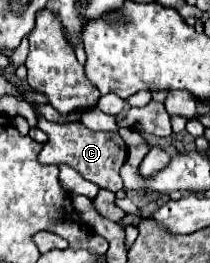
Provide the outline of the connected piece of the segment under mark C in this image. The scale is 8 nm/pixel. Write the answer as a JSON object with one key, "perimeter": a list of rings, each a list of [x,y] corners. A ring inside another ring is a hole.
{"perimeter":[[[37,115],[37,127],[47,133],[47,141],[39,153],[41,163],[55,163],[55,165],[69,165],[79,171],[87,181],[117,193],[123,189],[123,181],[119,177],[121,165],[127,161],[127,145],[119,133],[111,131],[91,131],[83,123],[51,123],[43,115]]]}

